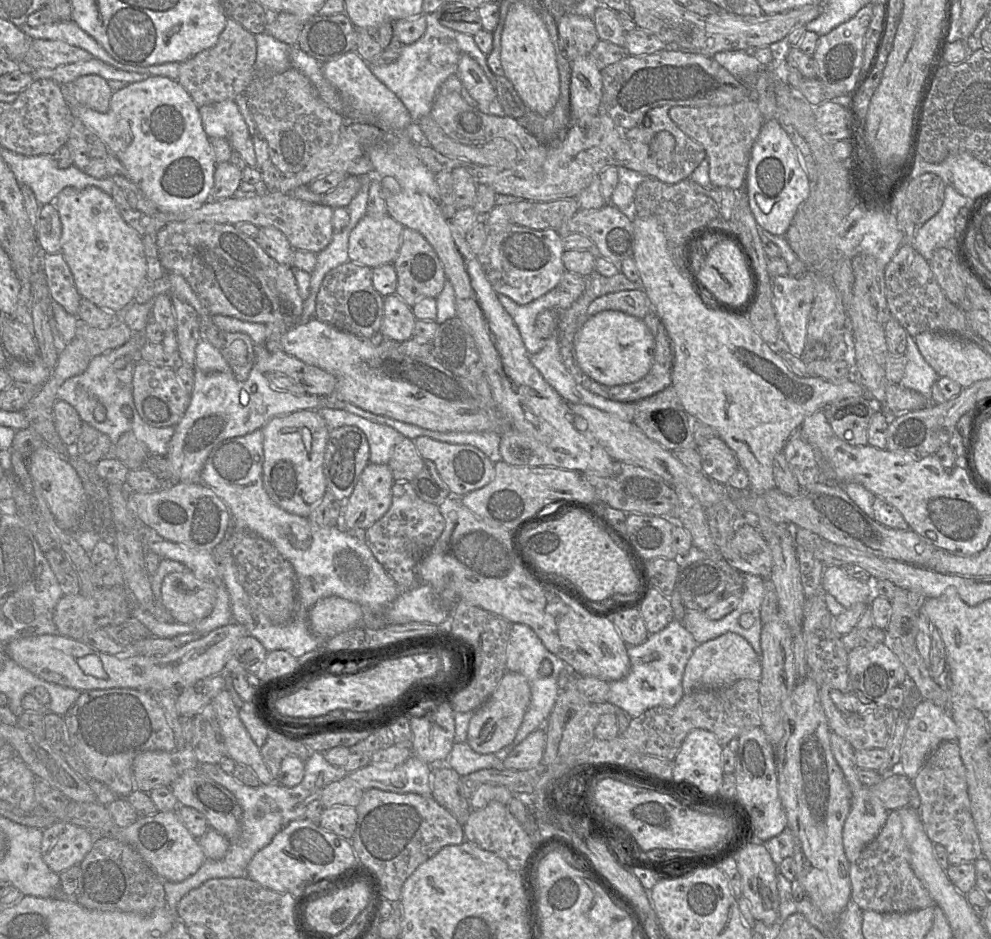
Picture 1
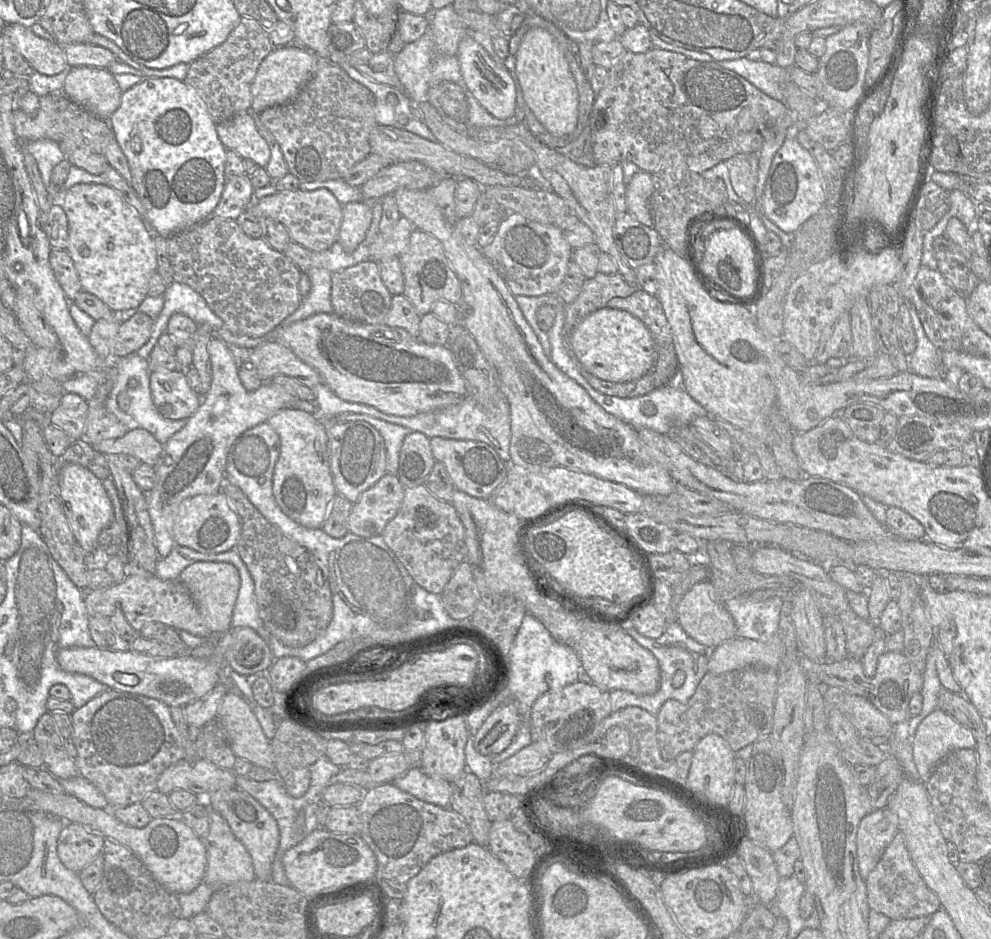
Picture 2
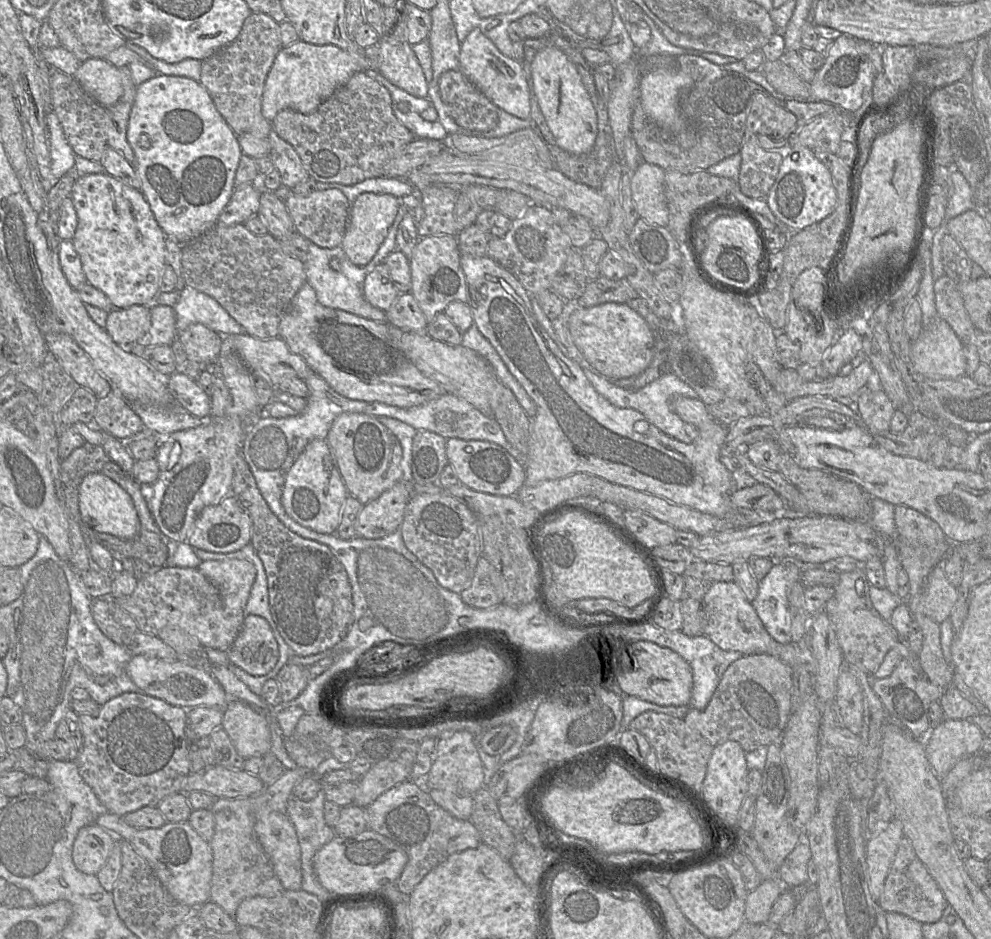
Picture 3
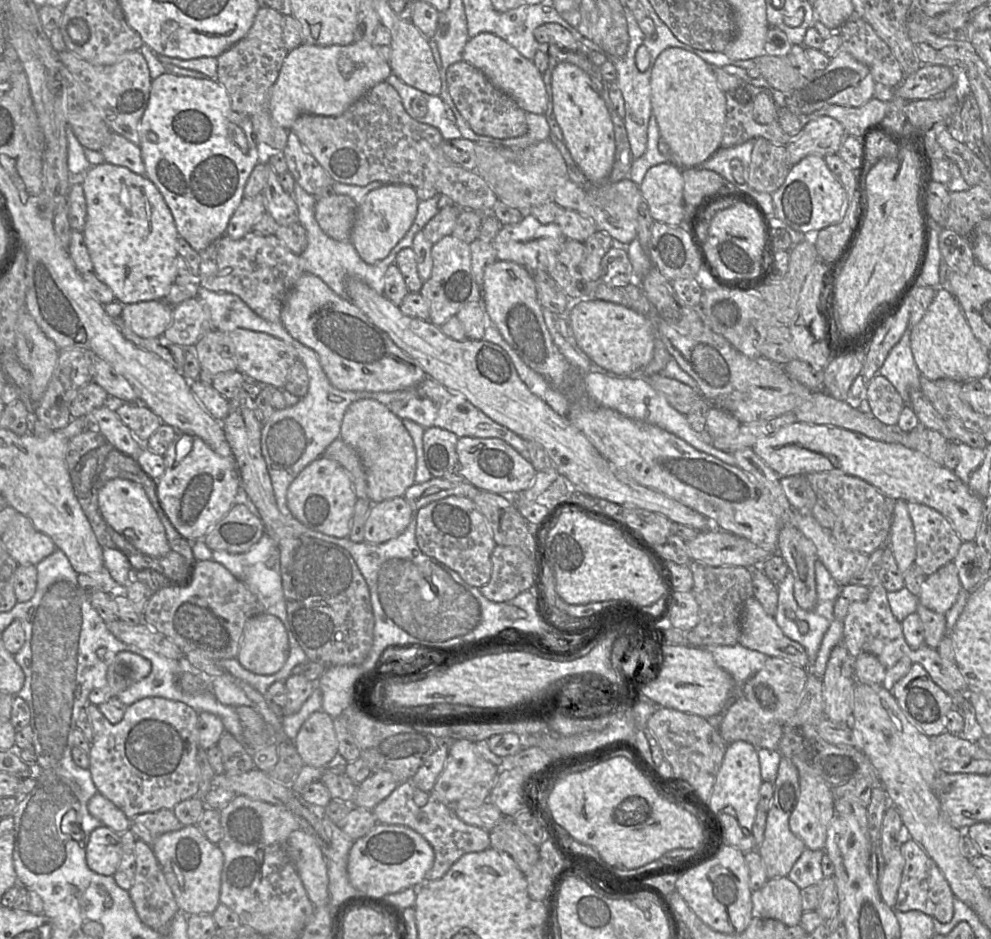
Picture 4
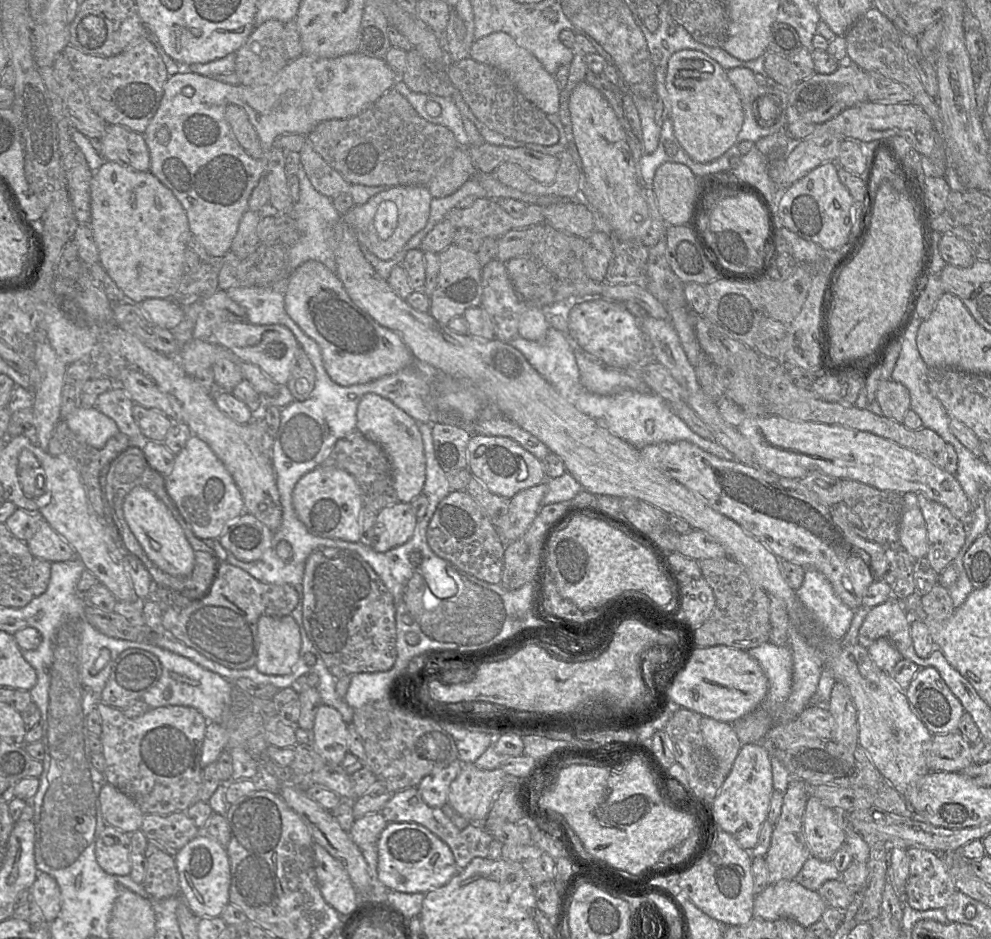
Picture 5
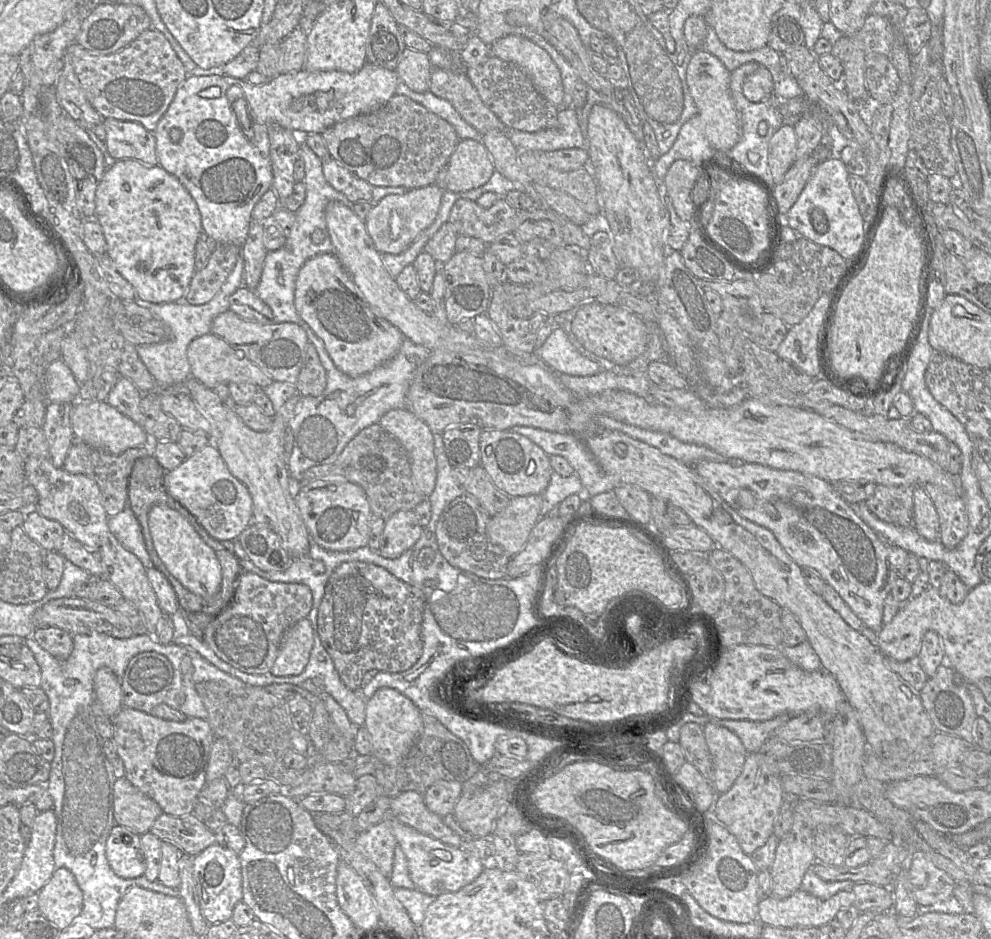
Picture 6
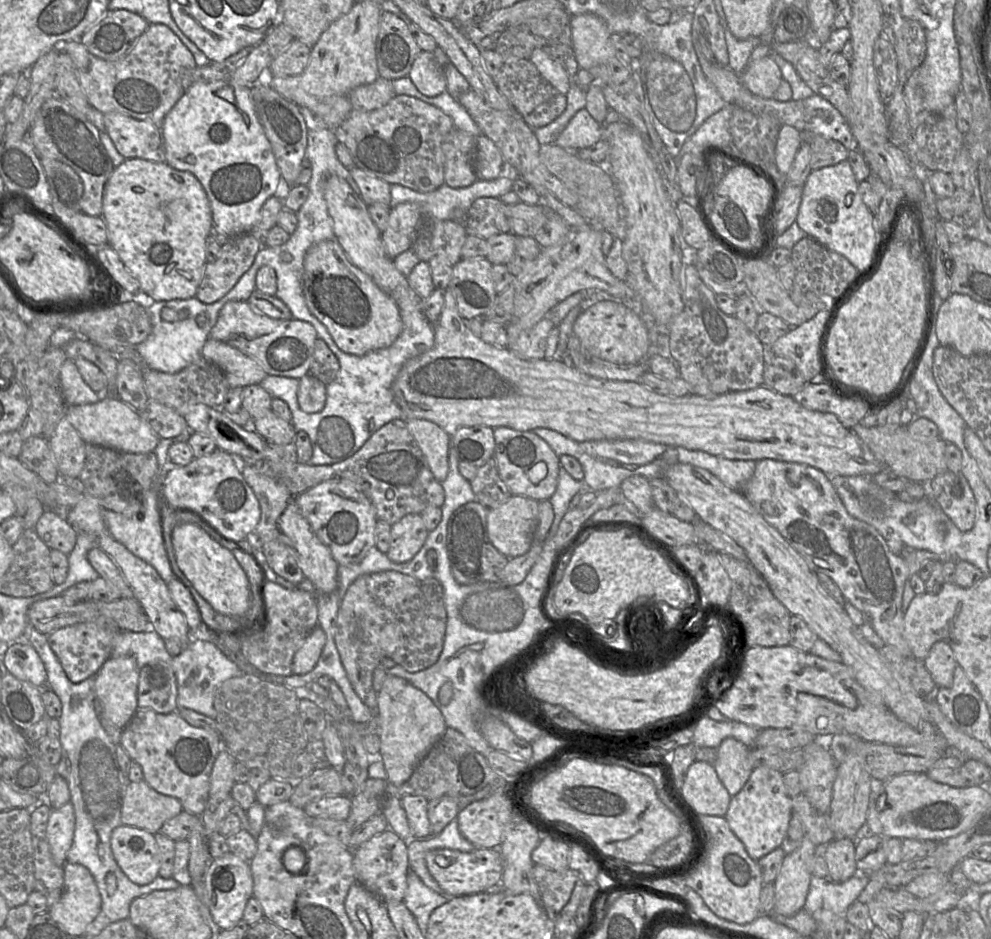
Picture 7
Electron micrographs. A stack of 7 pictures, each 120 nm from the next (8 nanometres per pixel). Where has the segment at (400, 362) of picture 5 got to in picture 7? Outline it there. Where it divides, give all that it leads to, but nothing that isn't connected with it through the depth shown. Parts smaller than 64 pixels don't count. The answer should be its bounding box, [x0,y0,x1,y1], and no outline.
[303,238,402,356]

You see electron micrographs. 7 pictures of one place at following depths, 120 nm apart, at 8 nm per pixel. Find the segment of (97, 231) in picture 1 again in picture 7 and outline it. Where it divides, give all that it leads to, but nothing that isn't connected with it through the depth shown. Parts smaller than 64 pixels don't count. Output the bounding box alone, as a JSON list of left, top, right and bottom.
[102,158,213,301]

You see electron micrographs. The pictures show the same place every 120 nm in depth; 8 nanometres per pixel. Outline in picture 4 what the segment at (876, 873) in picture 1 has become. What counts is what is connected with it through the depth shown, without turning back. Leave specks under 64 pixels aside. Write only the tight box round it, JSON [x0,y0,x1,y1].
[894,836,954,923]

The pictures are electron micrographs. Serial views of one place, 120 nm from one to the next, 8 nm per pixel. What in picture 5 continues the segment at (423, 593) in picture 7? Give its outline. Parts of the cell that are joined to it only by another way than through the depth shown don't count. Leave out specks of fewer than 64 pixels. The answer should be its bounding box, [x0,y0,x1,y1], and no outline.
[301,547,397,678]

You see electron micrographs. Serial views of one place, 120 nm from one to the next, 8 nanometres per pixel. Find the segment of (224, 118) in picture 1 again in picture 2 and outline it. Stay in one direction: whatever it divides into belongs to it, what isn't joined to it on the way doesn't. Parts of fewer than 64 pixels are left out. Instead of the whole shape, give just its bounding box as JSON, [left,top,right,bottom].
[216,113,271,168]

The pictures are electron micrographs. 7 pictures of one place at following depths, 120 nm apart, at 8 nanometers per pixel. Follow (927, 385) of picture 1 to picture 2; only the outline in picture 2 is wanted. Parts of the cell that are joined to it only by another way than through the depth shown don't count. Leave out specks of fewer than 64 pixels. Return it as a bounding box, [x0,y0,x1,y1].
[909,309,944,378]

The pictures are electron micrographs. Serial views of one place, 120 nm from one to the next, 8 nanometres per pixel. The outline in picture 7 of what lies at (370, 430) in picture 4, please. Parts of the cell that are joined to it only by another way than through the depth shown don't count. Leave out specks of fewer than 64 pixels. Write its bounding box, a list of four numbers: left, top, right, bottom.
[405,419,451,483]

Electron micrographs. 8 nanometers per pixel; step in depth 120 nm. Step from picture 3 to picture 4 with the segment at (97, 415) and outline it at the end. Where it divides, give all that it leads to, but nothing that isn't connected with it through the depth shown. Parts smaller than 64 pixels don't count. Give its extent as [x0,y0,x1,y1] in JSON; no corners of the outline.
[114,402,163,444]

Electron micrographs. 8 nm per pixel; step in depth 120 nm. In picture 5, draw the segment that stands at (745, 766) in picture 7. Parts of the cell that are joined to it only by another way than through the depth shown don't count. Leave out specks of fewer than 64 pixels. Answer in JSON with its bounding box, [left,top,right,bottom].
[700,716,742,778]

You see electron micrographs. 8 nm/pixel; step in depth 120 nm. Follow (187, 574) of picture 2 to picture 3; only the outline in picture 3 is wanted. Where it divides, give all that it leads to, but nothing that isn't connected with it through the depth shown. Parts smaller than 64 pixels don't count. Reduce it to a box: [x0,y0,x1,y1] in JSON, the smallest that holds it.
[197,558,256,613]

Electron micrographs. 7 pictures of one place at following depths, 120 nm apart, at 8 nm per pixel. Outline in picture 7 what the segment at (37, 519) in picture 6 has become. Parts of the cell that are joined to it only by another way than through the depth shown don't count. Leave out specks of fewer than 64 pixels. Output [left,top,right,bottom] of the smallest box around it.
[34,510,78,555]

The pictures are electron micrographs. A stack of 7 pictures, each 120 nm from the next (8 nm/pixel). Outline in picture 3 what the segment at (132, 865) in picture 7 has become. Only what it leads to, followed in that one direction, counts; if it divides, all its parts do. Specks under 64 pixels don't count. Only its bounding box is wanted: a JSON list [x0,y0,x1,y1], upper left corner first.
[73,824,113,875]

